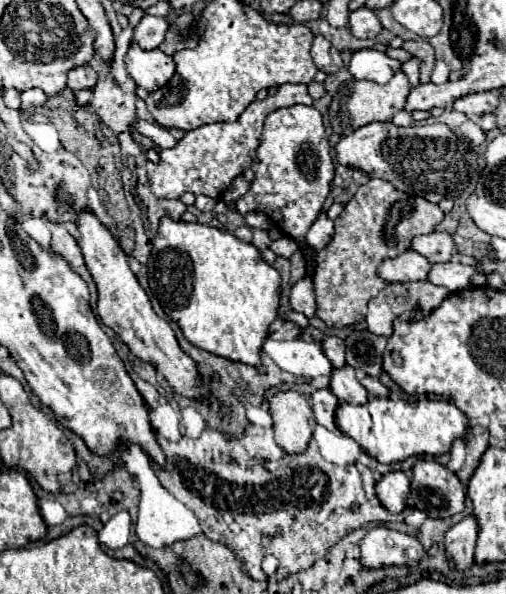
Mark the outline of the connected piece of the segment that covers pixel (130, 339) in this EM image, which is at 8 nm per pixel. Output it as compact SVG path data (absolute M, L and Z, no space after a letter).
M83 210L77 216L77 230L81 234L77 244L83 252L89 272L97 284L97 292L99 292L97 314L101 316L101 322L105 326L109 326L115 334L119 334L121 340L129 346L129 350L137 358L151 362L159 372L163 372L165 380L173 386L175 392L179 392L183 396L191 396L191 398L201 396L205 392L205 388L199 382L195 362L179 348L171 326L153 312L145 290L141 288L141 284L137 282L135 274L129 268L127 254L121 250L119 242L113 238L109 228L101 224L101 220L97 218L95 212Z

